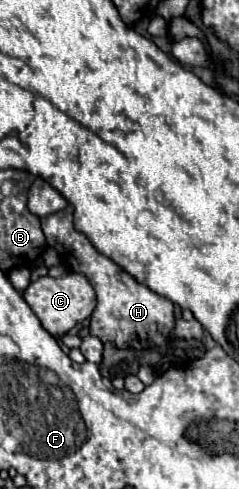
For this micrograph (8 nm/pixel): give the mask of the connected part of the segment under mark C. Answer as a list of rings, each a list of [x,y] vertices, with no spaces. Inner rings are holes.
[[[67,274],[61,278],[41,276],[23,290],[23,298],[51,336],[67,334],[75,324],[87,320],[95,308],[95,290],[83,274]]]

